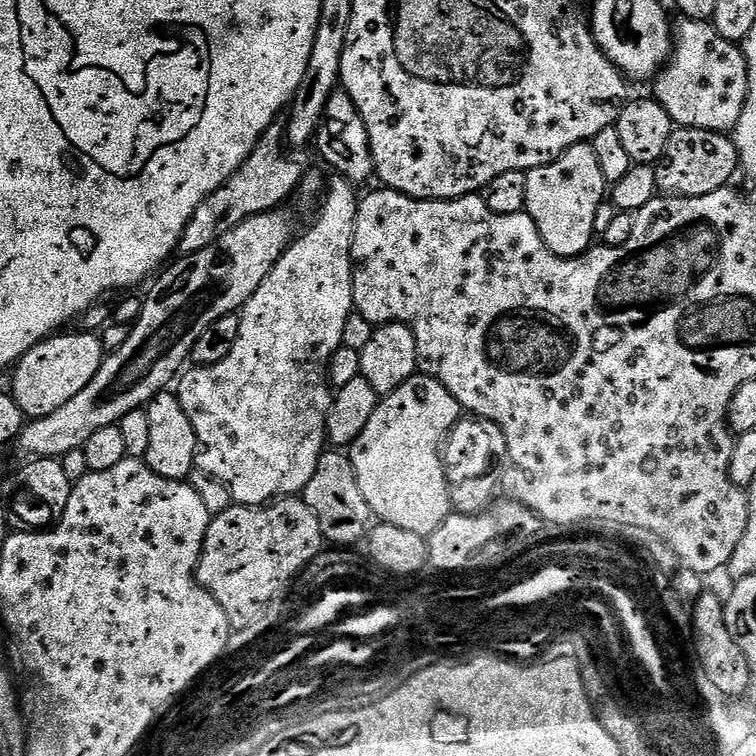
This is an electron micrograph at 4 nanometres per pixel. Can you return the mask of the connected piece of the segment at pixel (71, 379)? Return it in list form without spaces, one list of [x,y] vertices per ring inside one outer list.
[[[88,330],[79,334],[81,336],[53,334],[20,357],[11,373],[13,376],[10,395],[18,402],[25,417],[54,414],[54,410],[58,410],[58,406],[66,406],[66,402],[70,402],[74,394],[86,390],[94,374],[98,374],[100,364],[106,355],[101,337]]]

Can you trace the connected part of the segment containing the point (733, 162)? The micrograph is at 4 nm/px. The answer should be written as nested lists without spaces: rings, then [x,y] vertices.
[[[677,127],[666,142],[666,150],[659,164],[655,165],[656,186],[669,196],[701,196],[725,187],[738,172],[740,156],[736,153],[736,141],[723,132],[710,129]]]

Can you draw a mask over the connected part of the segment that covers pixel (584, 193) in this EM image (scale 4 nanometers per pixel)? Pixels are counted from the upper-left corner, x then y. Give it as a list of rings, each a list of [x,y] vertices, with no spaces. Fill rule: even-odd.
[[[591,143],[575,144],[573,148],[567,148],[566,151],[561,152],[557,160],[541,168],[533,168],[531,172],[527,173],[527,177],[526,211],[530,218],[534,218],[534,226],[538,226],[538,234],[542,234],[542,242],[546,242],[546,246],[550,246],[550,250],[554,250],[554,254],[558,254],[559,256],[581,256],[582,253],[587,252],[589,248],[593,247],[594,240],[592,239],[597,235],[594,230],[594,217],[598,214],[598,206],[605,203],[606,185],[602,178],[602,166],[598,166],[598,158],[594,154]]]

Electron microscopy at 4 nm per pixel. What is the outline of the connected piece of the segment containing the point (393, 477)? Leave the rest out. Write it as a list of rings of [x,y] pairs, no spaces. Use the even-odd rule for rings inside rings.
[[[417,374],[402,382],[398,390],[387,393],[377,403],[366,430],[350,445],[354,474],[358,474],[361,488],[373,517],[377,521],[410,530],[410,534],[431,537],[440,529],[442,522],[453,511],[452,499],[448,493],[448,479],[444,473],[442,449],[452,433],[452,427],[462,418],[460,404],[452,397],[450,390],[432,376]]]

